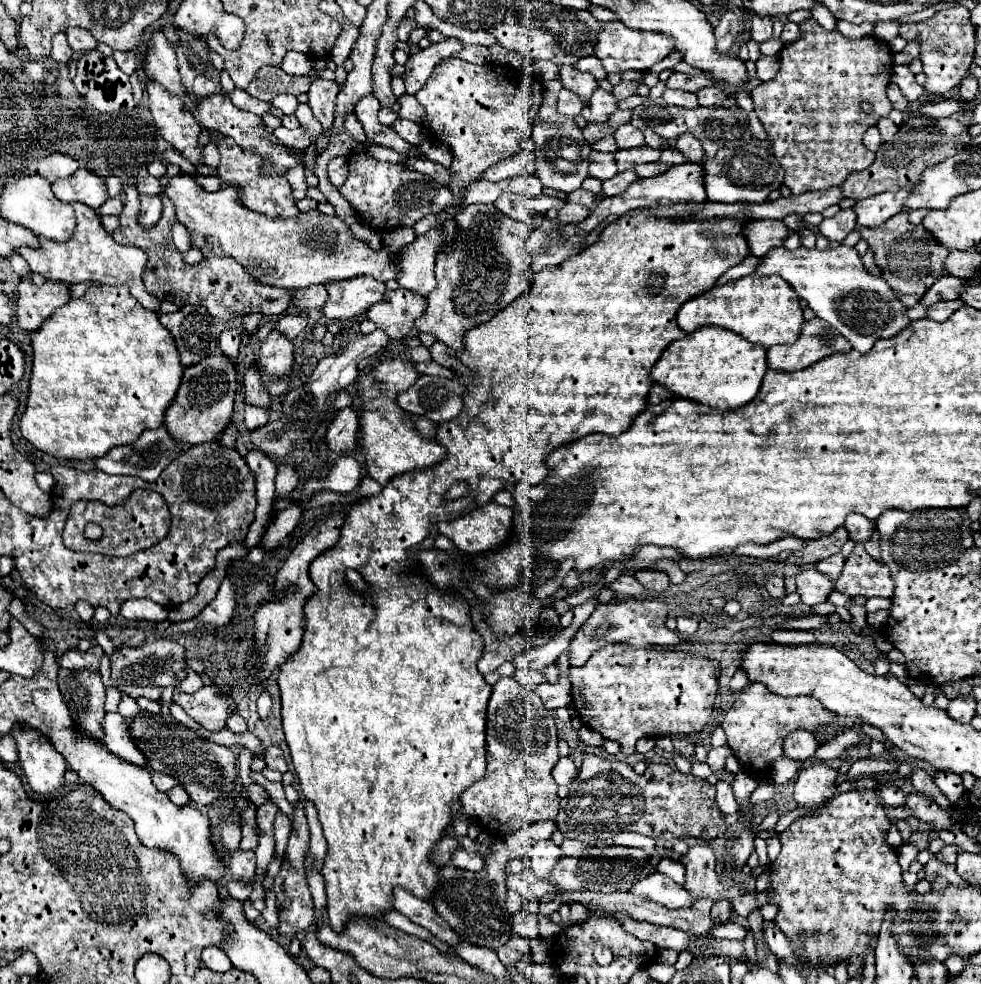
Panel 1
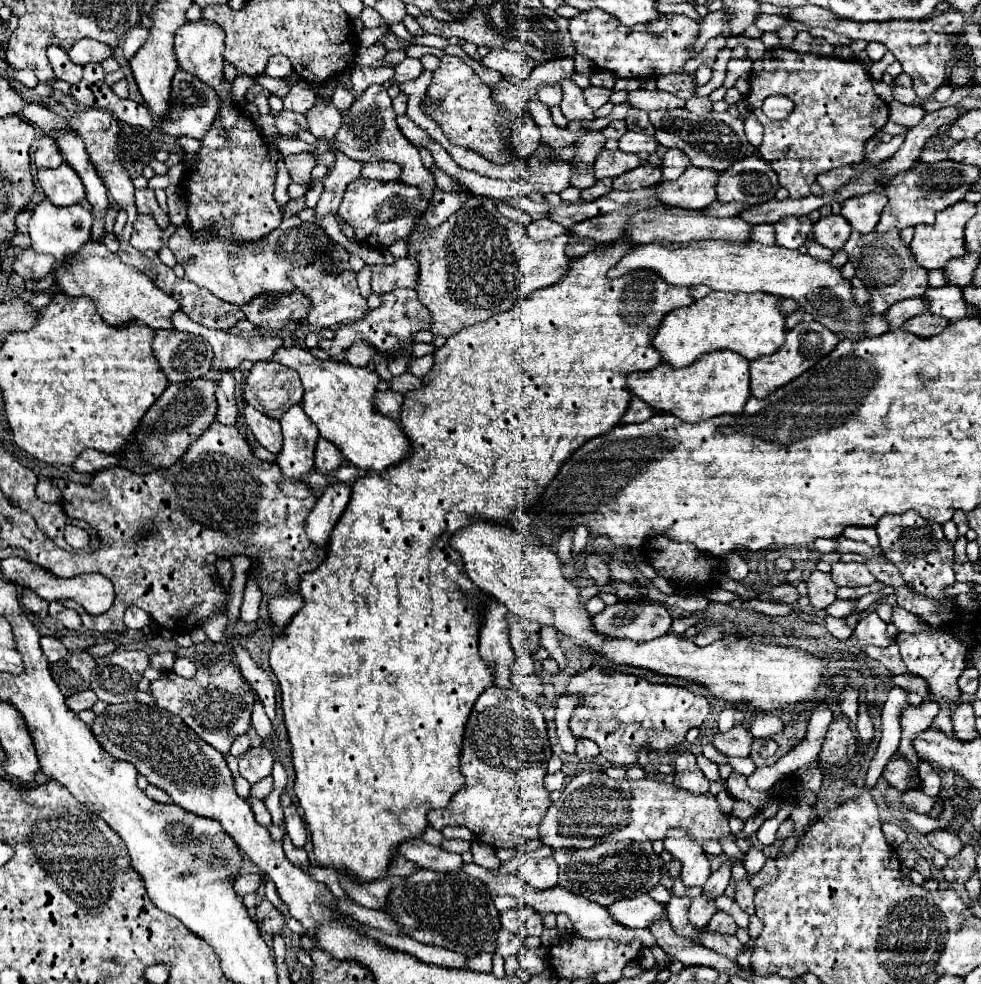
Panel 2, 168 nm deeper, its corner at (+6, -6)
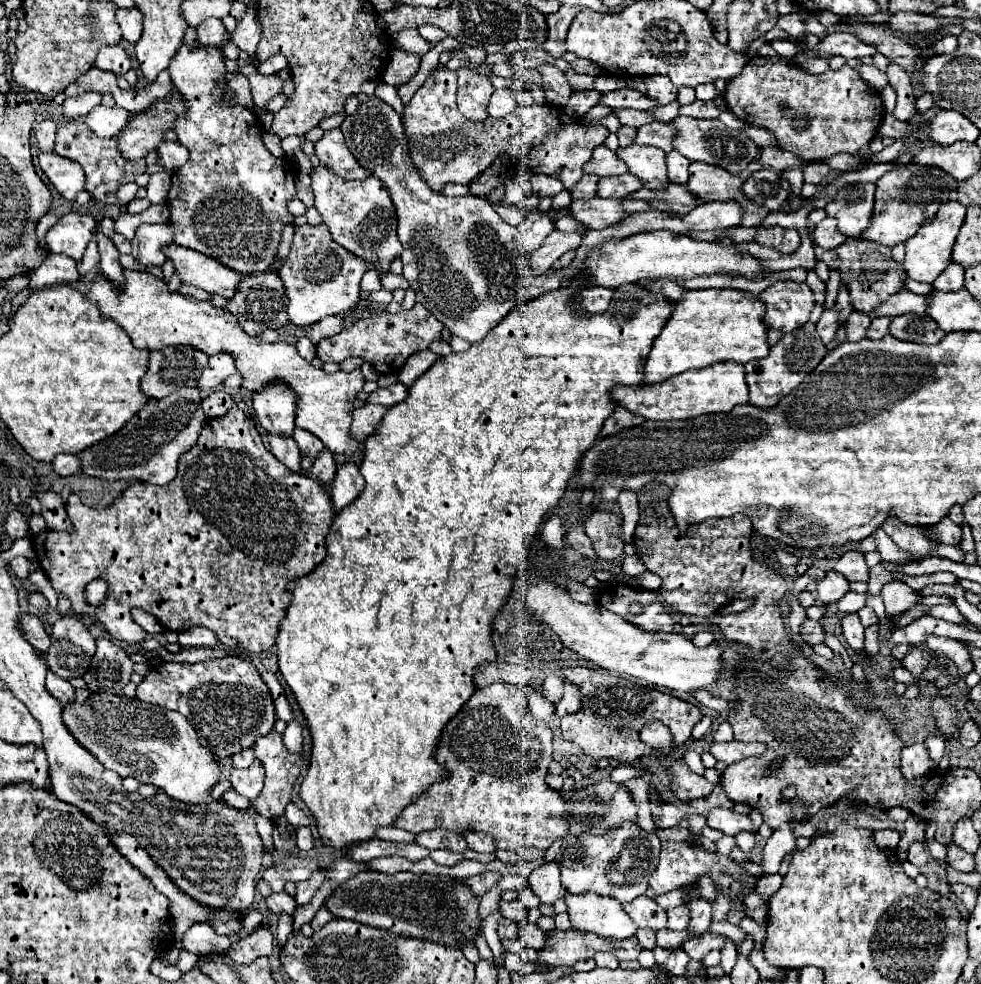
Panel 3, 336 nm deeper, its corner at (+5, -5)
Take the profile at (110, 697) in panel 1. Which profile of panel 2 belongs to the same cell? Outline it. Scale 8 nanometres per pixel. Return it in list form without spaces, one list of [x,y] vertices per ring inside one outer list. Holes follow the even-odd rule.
[[[84,690],[84,692],[78,692],[78,694],[72,694],[66,698],[66,706],[68,710],[72,712],[80,712],[84,708],[92,708],[92,704],[96,702],[96,694],[92,690]]]

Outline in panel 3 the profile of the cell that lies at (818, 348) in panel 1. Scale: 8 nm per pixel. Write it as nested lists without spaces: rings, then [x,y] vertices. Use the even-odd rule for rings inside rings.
[[[807,321],[803,327],[797,327],[781,337],[777,345],[771,347],[771,353],[765,359],[749,361],[745,365],[745,377],[749,385],[749,403],[755,407],[773,407],[781,397],[791,393],[827,355],[827,347],[821,341],[815,323]]]

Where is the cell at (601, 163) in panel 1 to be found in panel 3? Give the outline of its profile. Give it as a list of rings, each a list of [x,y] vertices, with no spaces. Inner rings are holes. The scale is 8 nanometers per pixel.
[[[437,69],[405,105],[403,125],[409,141],[409,153],[413,163],[419,167],[421,177],[433,191],[441,191],[445,183],[469,185],[501,155],[525,157],[527,167],[535,173],[553,175],[561,180],[565,189],[570,190],[582,178],[583,165],[593,155],[593,149],[609,135],[605,127],[585,127],[581,121],[565,115],[563,109],[549,103],[517,107],[513,115],[503,119],[489,117],[485,121],[469,121],[459,113],[455,93],[457,73]]]

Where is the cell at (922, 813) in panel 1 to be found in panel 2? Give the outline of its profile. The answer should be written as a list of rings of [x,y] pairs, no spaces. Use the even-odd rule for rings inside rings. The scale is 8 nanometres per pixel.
[[[934,830],[934,832],[930,832],[928,836],[928,842],[938,850],[938,852],[942,852],[946,858],[954,858],[960,850],[962,850],[962,840],[956,836],[956,834],[952,834],[952,832],[946,832],[946,830]]]

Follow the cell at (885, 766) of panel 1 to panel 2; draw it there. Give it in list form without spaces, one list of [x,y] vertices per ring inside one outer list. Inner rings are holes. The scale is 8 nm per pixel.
[[[896,758],[896,760],[888,762],[888,766],[884,768],[884,778],[890,782],[890,786],[898,788],[900,792],[918,788],[916,766],[904,758]]]

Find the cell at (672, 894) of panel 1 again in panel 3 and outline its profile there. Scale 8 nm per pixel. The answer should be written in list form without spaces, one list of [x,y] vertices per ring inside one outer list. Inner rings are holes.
[[[595,893],[565,895],[569,907],[569,919],[573,929],[591,931],[601,937],[627,939],[633,937],[637,925],[623,911],[621,903],[613,897],[601,897]]]

